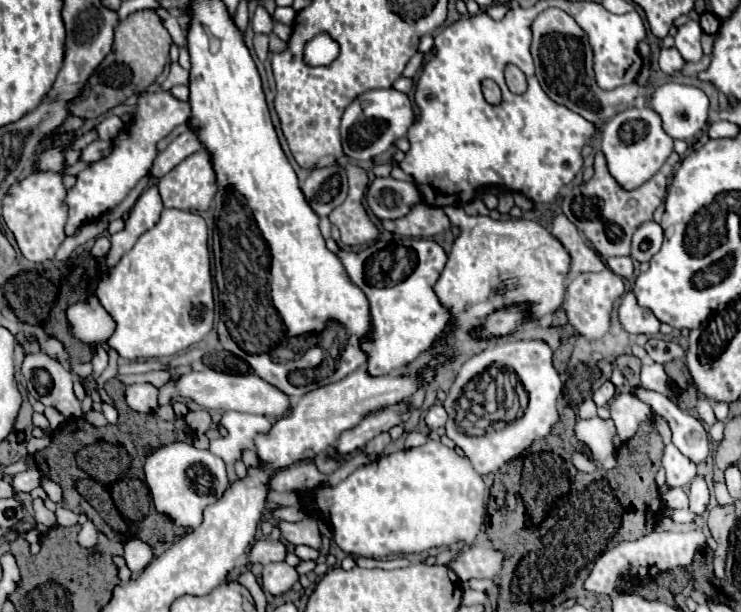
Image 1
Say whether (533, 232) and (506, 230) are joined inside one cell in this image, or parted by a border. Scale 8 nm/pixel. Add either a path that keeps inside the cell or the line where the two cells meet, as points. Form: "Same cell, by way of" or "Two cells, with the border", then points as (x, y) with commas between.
Same cell, by way of (520, 231)

